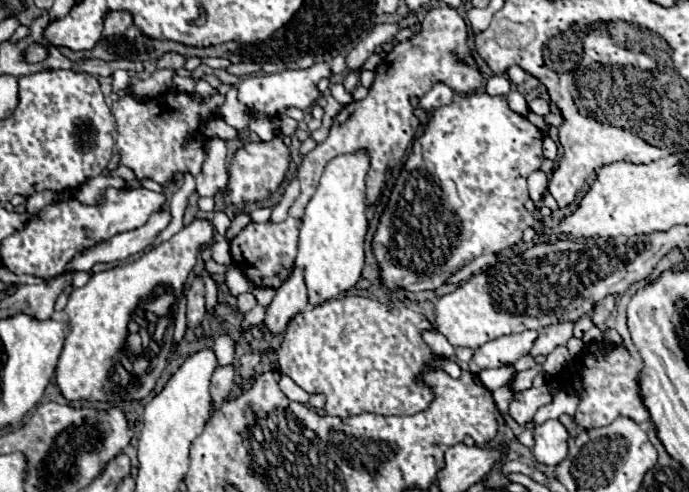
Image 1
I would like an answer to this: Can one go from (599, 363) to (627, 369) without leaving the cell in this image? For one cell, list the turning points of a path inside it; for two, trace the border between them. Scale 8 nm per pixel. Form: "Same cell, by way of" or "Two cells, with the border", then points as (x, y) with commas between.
Same cell, by way of (613, 370)

